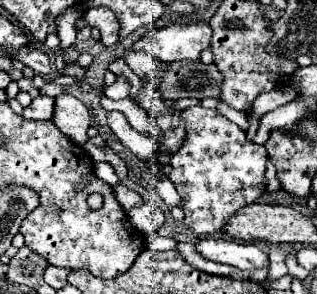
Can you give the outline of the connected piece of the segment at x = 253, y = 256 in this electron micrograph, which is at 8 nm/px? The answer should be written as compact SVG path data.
M201 239L195 243L195 249L205 259L235 265L235 267L247 269L247 271L249 269L261 269L261 267L269 265L267 255L255 245L245 245L245 243L235 243L235 241Z

